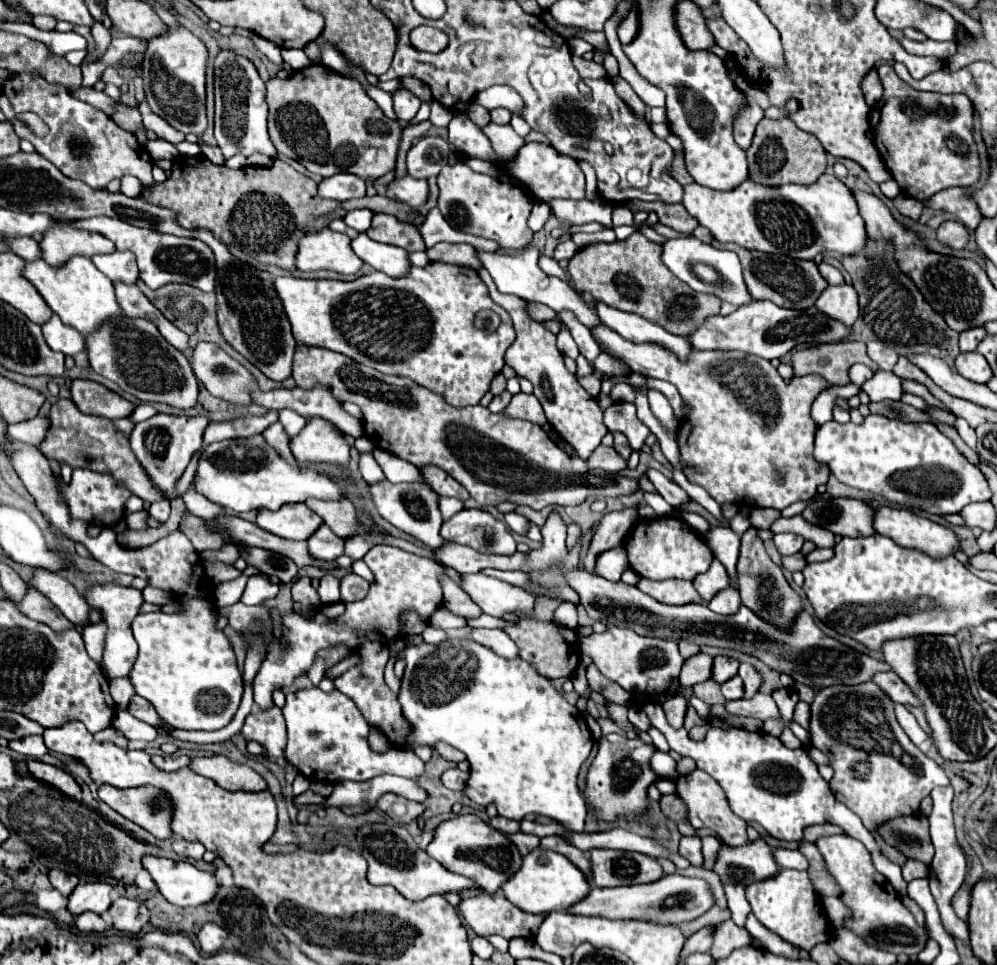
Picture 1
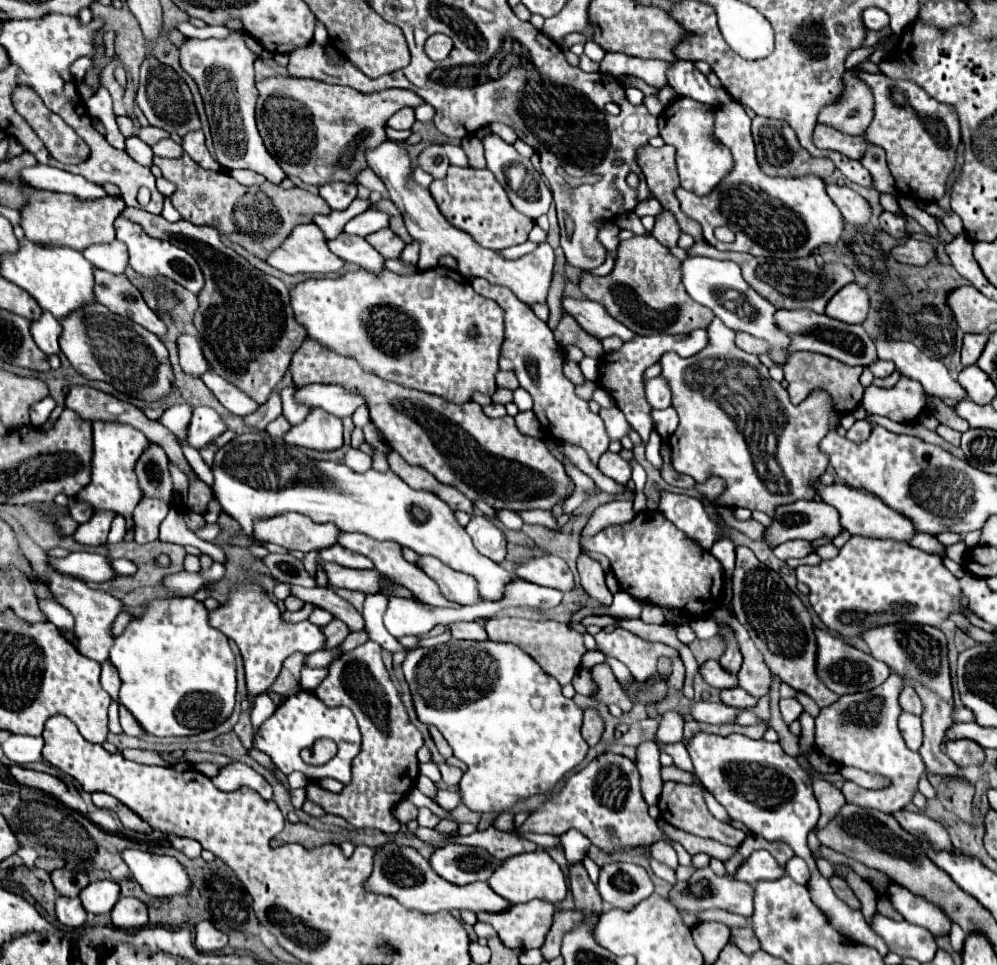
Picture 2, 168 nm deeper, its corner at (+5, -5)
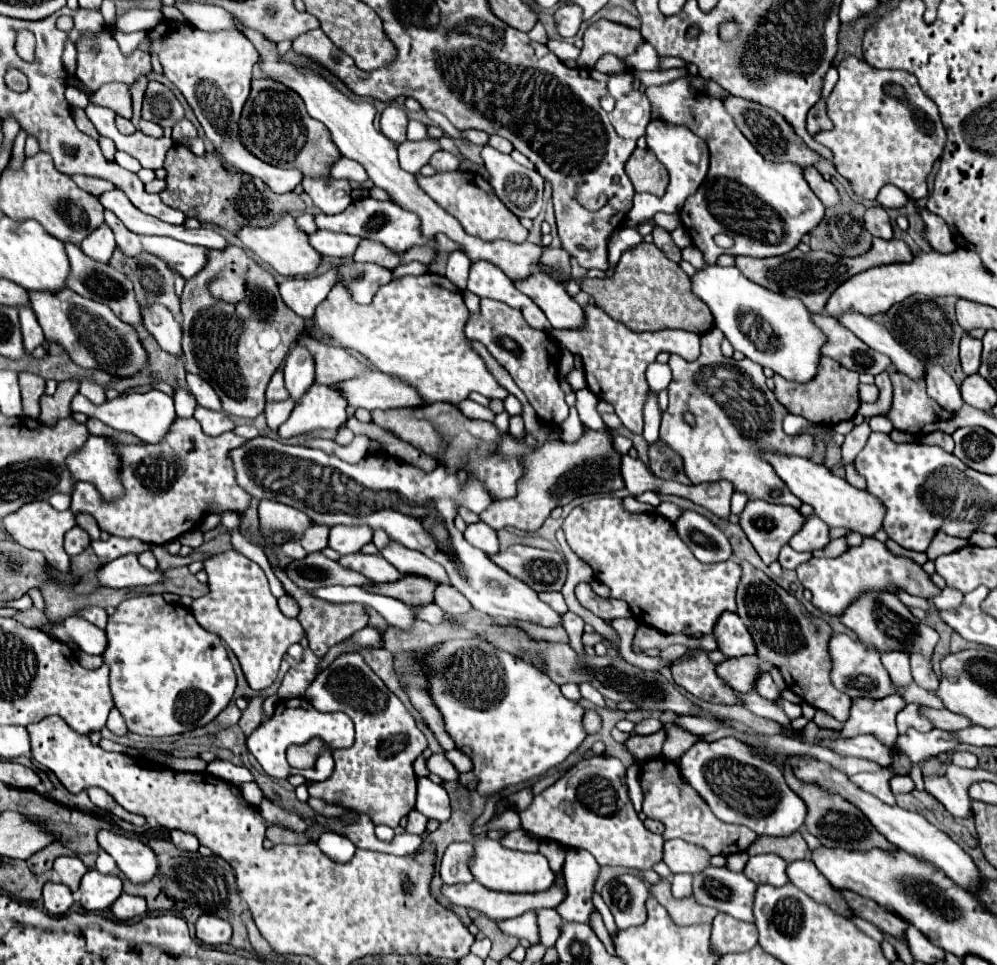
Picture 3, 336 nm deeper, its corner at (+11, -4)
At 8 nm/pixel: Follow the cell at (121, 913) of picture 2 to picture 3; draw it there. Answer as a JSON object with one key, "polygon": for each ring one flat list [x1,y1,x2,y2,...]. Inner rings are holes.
{"polygon":[[122,893,110,909,118,921,128,921,128,919,134,919,134,917,140,917,146,913,146,901,136,895]]}

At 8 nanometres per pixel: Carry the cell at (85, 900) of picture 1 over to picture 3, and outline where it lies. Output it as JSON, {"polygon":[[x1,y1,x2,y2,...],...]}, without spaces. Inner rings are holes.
{"polygon":[[90,869,80,883,80,903,86,911,104,911,122,895,122,881,116,875,102,875]]}

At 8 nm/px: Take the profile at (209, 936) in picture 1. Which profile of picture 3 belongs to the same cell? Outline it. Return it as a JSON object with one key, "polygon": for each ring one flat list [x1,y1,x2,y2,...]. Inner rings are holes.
{"polygon":[[204,913,196,921,196,937,206,945,224,945,230,943,232,937,232,925,224,921,222,917,216,917,214,913]]}

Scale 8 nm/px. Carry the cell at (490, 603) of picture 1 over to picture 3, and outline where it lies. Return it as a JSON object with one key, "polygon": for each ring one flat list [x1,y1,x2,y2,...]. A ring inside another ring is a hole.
{"polygon":[[390,541,384,549,380,549,380,555,390,561,400,573,408,573,408,575,422,575,428,579,434,579,438,583,450,583,448,575,444,571,444,567,436,561,432,561,430,557,426,557,420,551,412,551,396,541]]}

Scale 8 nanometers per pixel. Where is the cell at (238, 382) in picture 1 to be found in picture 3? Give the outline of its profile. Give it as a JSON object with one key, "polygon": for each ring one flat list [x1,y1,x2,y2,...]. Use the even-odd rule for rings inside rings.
{"polygon":[[164,305,142,307,142,323,164,351,172,353,174,357,182,357,182,327]]}

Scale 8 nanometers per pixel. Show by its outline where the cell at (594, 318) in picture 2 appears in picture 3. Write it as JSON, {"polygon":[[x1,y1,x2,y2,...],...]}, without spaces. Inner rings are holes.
{"polygon":[[536,271,536,273,528,275,528,279,516,281,514,285,516,285,516,289,520,289,520,293,530,297,544,311,544,315,548,317,552,327,556,327,556,329,578,329,578,327,584,325,584,311,582,311,582,307,566,293,566,287,562,283,558,283,556,279,552,279,550,275]]}

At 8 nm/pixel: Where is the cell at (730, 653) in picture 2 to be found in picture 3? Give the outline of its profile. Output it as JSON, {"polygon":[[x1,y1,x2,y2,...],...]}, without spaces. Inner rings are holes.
{"polygon":[[724,613,716,623,714,635,718,639,718,649,728,657,740,657,748,653,756,653,756,645,746,625,734,613]]}

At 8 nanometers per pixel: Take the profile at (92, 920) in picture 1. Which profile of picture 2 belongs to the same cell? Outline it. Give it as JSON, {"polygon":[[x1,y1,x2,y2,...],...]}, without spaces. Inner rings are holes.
{"polygon":[[56,898,56,918,68,928,80,928,86,924,86,910,78,898]]}

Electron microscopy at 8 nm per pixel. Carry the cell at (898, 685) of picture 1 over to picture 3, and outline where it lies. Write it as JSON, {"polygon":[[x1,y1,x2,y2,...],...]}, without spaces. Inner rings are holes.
{"polygon":[[924,707,922,713,938,727,944,731,958,731,958,729,966,729,972,727,972,721,968,721,968,717,960,715,960,713,952,713,946,709,928,709]]}

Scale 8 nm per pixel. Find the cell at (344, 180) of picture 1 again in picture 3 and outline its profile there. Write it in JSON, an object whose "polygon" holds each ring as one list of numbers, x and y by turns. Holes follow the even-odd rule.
{"polygon":[[304,177,302,187,312,197,314,205,320,207,326,215,336,215,344,211,348,203,352,203,352,187,344,179,338,181,332,177]]}

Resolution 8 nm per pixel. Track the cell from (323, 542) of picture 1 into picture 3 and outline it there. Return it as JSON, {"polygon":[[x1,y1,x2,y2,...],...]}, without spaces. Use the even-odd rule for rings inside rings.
{"polygon":[[354,553,354,555,344,555,340,557,340,565,348,569,356,569,364,573,370,581,374,583,388,583,388,581,398,581,402,573,394,565,390,565,384,557,380,555,364,555,364,553]]}

